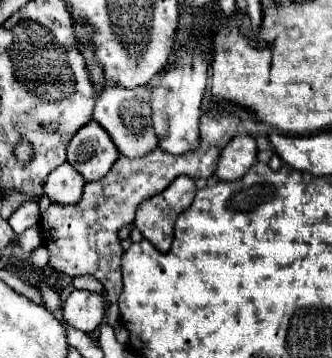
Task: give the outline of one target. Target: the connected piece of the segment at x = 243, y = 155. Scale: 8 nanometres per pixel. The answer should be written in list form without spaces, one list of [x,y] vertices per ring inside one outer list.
[[[251,135],[233,137],[225,151],[219,157],[219,167],[215,171],[215,179],[219,181],[235,181],[243,177],[247,169],[257,161],[257,143]]]

